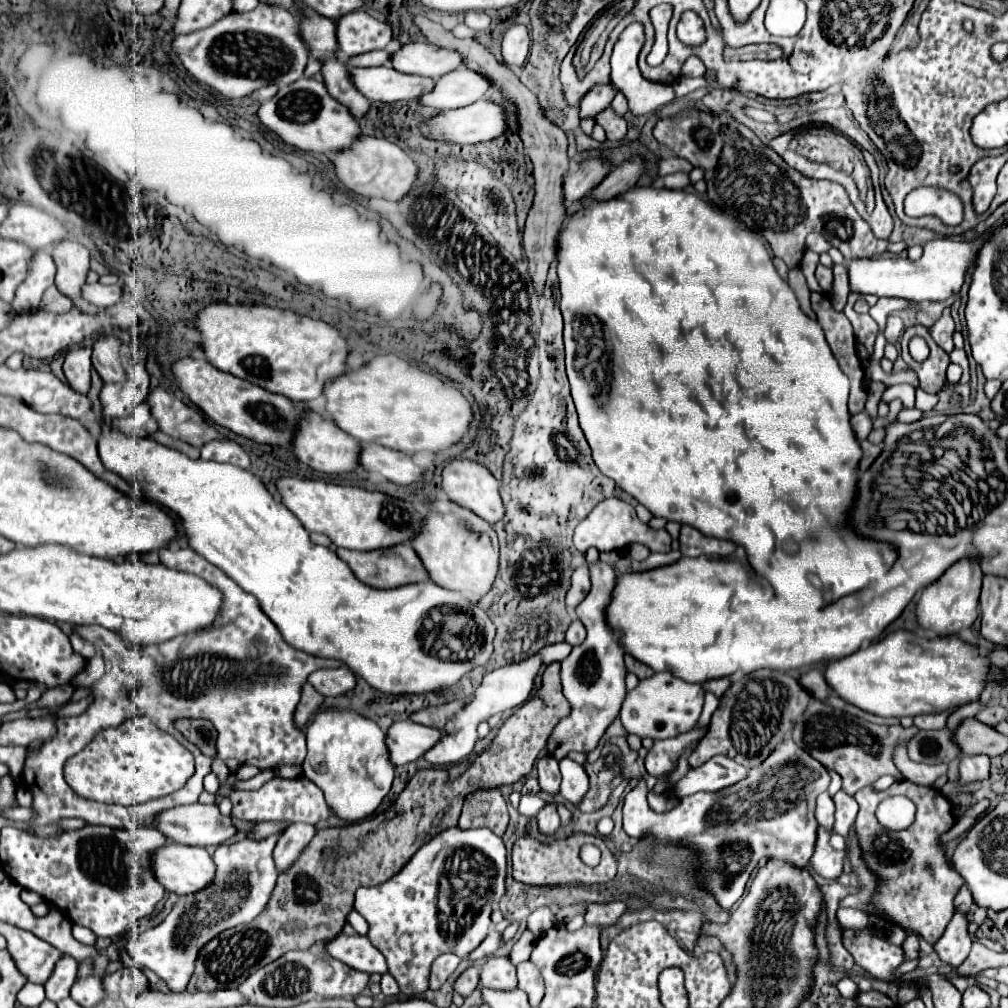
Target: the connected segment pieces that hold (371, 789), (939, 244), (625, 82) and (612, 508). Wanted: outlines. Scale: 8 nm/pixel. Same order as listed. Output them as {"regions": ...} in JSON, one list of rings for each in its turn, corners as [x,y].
{"regions":[[[[319,711],[307,727],[307,757],[303,775],[325,793],[331,813],[345,823],[359,823],[371,817],[391,789],[395,765],[391,763],[385,733],[375,721],[353,711]]],[[[937,239],[929,241],[923,247],[923,257],[919,261],[911,261],[909,257],[849,261],[847,269],[851,291],[857,291],[861,295],[873,293],[877,297],[901,297],[909,301],[943,301],[961,289],[965,271],[973,263],[977,249],[979,247],[975,247],[973,243]]],[[[633,21],[631,25],[627,25],[623,29],[623,33],[619,35],[617,43],[615,43],[615,49],[613,49],[613,55],[611,55],[611,83],[625,93],[627,101],[629,101],[629,111],[633,115],[649,115],[653,111],[657,111],[661,105],[669,103],[671,99],[675,99],[675,93],[673,93],[673,87],[669,85],[661,85],[661,83],[651,83],[647,81],[641,71],[639,71],[639,65],[637,65],[637,57],[641,53],[641,47],[645,43],[645,27],[643,23],[639,21]]],[[[611,497],[601,501],[575,529],[573,535],[573,543],[577,547],[579,553],[587,553],[589,547],[595,547],[599,553],[607,553],[607,551],[621,551],[627,545],[633,543],[641,543],[645,547],[649,547],[651,551],[659,551],[659,553],[669,553],[671,551],[671,535],[667,533],[667,529],[653,529],[645,523],[639,521],[635,507],[621,501],[619,497]]]]}

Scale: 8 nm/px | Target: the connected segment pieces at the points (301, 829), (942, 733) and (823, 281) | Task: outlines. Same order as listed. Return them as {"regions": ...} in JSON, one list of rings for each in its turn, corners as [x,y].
{"regions":[[[[291,823],[281,835],[273,851],[275,867],[279,873],[287,873],[295,861],[301,857],[303,849],[309,845],[309,841],[315,835],[315,827],[307,823]]],[[[947,727],[939,731],[919,731],[919,735],[909,741],[907,751],[915,763],[927,765],[951,763],[961,755],[961,747],[955,743],[953,731]]],[[[817,265],[815,277],[817,277],[817,281],[819,281],[819,287],[821,287],[825,293],[829,293],[831,287],[833,287],[833,271],[831,271],[829,267],[825,267],[825,265]]]]}

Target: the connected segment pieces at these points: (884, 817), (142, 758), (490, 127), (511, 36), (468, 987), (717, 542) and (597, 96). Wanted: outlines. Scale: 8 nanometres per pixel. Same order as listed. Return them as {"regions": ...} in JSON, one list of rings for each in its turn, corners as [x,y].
{"regions":[[[[903,795],[887,797],[879,803],[876,818],[886,831],[907,829],[915,819],[915,803]]],[[[129,719],[119,727],[101,731],[79,755],[67,761],[65,779],[79,797],[113,805],[141,805],[165,797],[187,783],[195,771],[193,755],[171,735],[141,721]]],[[[481,99],[473,105],[461,107],[461,109],[453,109],[453,111],[443,111],[437,117],[433,117],[429,123],[421,125],[421,131],[425,137],[431,139],[445,139],[449,143],[479,143],[479,141],[491,141],[497,139],[501,135],[507,133],[507,113],[503,109],[503,105],[489,101],[489,99]]],[[[513,25],[503,37],[503,59],[507,65],[523,65],[531,47],[529,29],[525,25]]],[[[469,967],[455,981],[455,993],[463,995],[463,997],[469,997],[475,991],[477,983],[479,983],[479,969],[477,967]]],[[[683,525],[681,527],[681,553],[685,557],[699,557],[699,555],[731,555],[735,551],[735,543],[729,539],[717,539],[717,537],[709,537],[703,535],[701,531],[697,531],[691,525]]],[[[597,85],[591,87],[581,101],[581,117],[595,117],[601,107],[609,107],[615,97],[615,91],[611,85]]]]}

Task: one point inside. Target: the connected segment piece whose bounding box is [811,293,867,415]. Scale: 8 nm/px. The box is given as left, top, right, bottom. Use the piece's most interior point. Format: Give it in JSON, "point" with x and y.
{"point":[838,330]}

